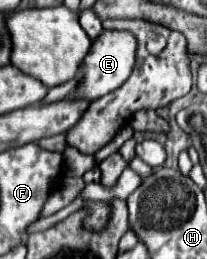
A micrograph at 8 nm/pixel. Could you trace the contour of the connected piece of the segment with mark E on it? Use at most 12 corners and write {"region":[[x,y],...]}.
{"region":[[105,31],[93,41],[75,99],[119,89],[135,65],[137,39]]}

